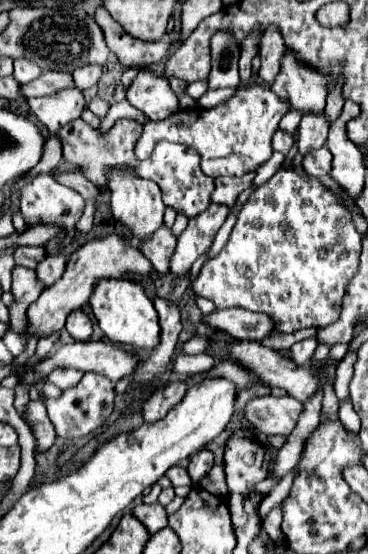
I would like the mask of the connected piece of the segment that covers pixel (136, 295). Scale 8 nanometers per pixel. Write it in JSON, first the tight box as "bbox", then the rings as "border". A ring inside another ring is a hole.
{"bbox":[90,279,160,349],"border":[[[104,279],[96,285],[96,291],[90,299],[90,307],[96,315],[98,327],[110,341],[130,345],[134,349],[152,349],[160,343],[158,313],[154,309],[152,299],[144,293],[140,283],[126,279]]]}

